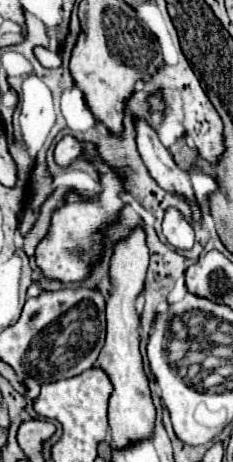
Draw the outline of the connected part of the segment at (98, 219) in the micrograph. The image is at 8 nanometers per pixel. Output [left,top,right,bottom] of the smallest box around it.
[36,136,126,282]

